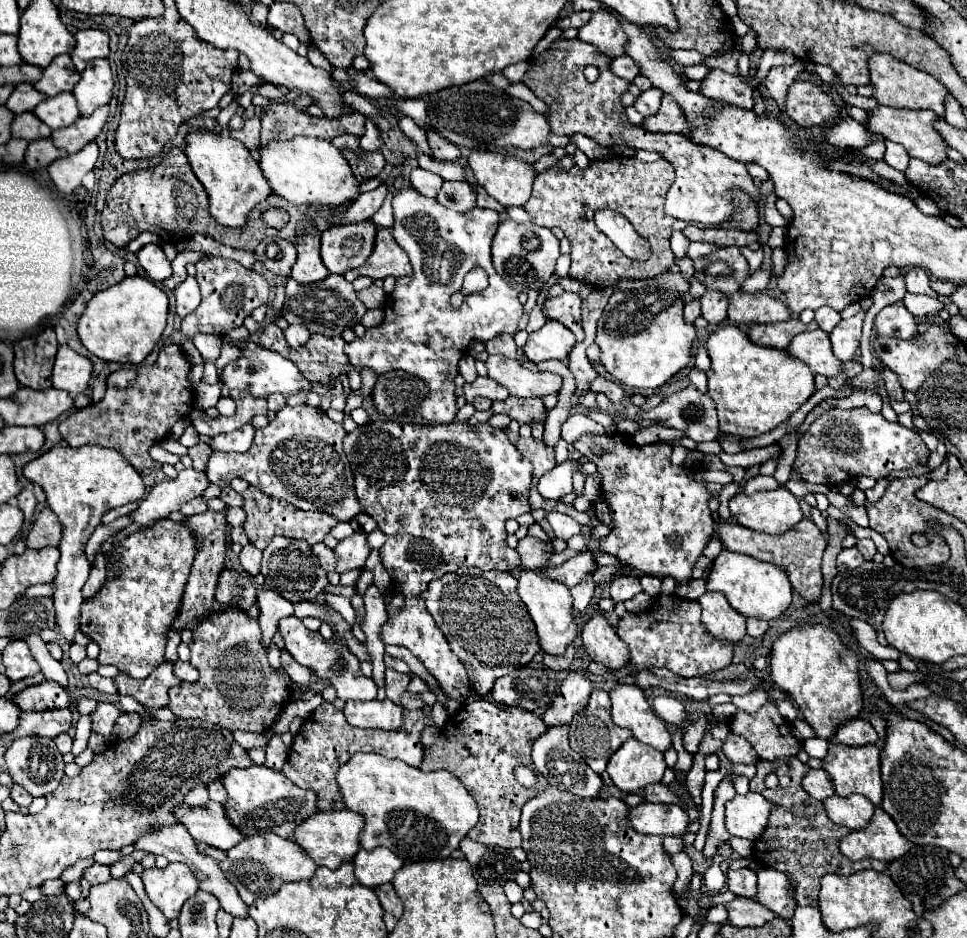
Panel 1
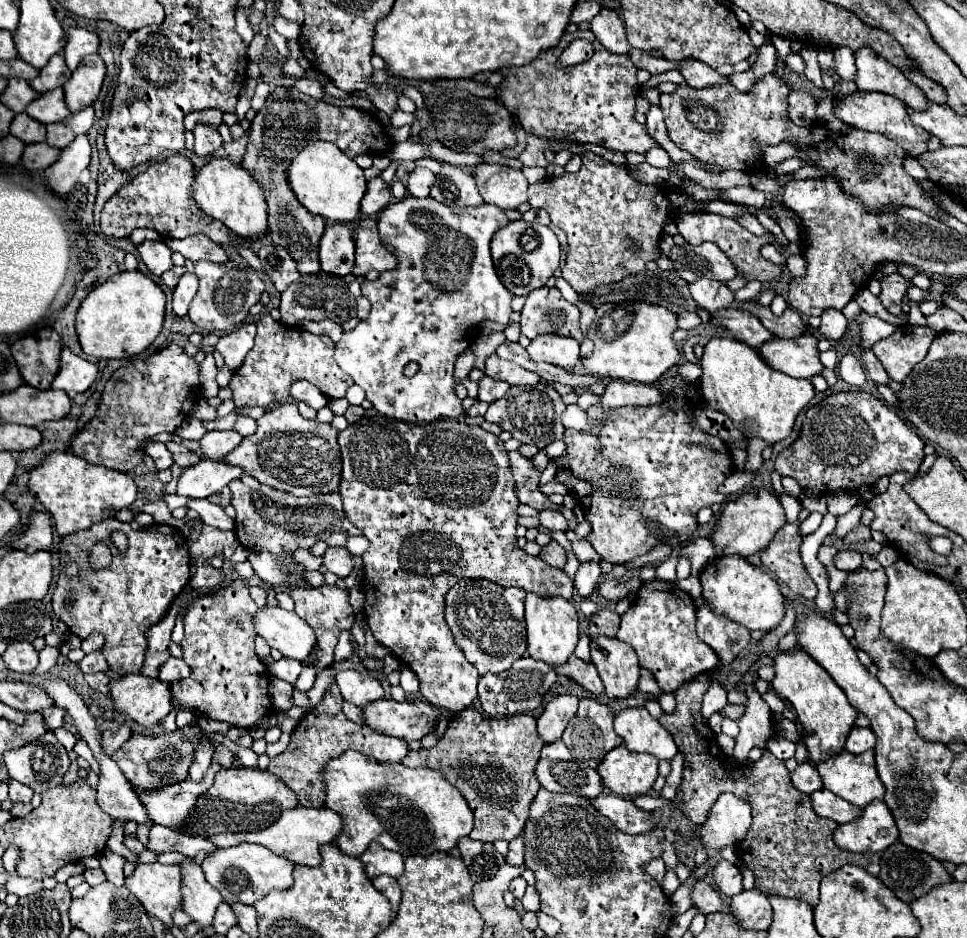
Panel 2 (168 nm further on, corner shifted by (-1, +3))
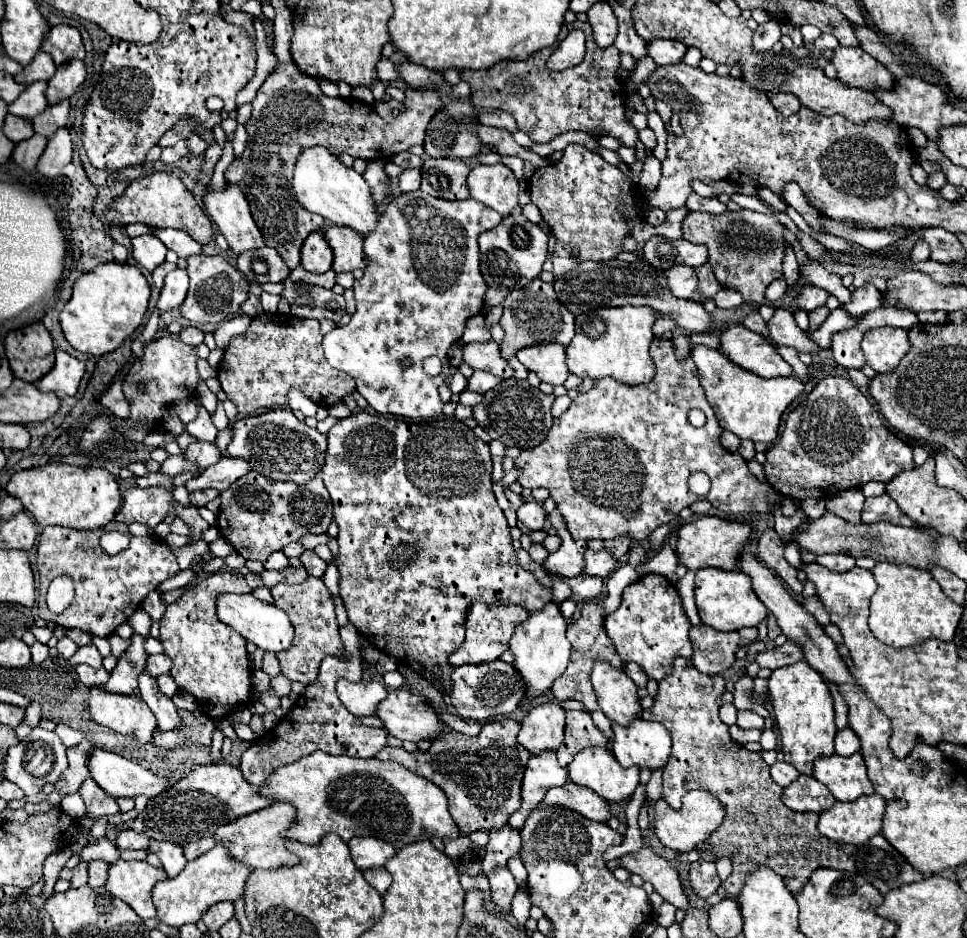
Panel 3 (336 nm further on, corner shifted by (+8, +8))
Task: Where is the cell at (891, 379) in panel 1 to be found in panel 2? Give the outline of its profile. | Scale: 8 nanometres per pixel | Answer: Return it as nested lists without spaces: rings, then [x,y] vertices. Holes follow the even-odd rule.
[[[862,350],[860,356],[862,356],[860,362],[862,362],[864,368],[868,370],[868,376],[870,376],[876,384],[888,386],[888,384],[890,384],[890,376],[888,376],[888,372],[884,372],[884,366],[880,364],[880,360],[876,360],[876,356],[874,356],[870,350]]]

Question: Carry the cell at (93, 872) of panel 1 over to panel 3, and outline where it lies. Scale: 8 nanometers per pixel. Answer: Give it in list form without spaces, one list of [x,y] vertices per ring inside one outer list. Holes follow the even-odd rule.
[[[81,861],[75,869],[73,869],[73,877],[71,877],[71,887],[77,889],[77,887],[83,887],[87,883],[87,863]]]

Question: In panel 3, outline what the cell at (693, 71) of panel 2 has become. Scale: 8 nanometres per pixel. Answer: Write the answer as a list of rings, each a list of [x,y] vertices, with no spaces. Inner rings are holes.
[[[653,39],[647,43],[647,55],[655,59],[657,65],[671,65],[679,63],[685,55],[687,47],[679,41],[667,41],[667,39]]]

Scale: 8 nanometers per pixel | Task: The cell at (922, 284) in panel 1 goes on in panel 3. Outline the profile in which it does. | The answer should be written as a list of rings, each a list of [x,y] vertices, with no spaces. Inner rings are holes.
[[[865,283],[863,287],[855,289],[851,293],[851,301],[849,303],[841,303],[841,307],[849,315],[865,315],[865,313],[873,311],[875,307],[881,307],[881,291],[875,285]]]

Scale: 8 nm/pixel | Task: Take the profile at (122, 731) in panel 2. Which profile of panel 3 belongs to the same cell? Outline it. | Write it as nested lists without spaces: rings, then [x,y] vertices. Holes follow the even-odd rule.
[[[81,741],[75,747],[67,749],[67,757],[69,757],[69,767],[63,771],[63,775],[59,777],[59,781],[55,783],[55,791],[61,795],[69,795],[69,793],[77,793],[81,783],[89,777],[89,769],[87,769],[87,757],[89,751],[93,749],[91,743]]]

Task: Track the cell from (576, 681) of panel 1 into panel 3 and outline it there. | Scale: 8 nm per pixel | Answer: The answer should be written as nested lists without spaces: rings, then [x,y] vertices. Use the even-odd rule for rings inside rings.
[[[543,703],[527,713],[521,723],[521,731],[517,741],[531,755],[539,755],[543,751],[557,751],[563,743],[563,727],[565,727],[565,711],[557,703]]]

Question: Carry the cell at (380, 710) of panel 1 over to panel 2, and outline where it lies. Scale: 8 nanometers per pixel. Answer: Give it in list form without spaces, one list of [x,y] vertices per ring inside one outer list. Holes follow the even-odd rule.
[[[374,700],[362,708],[364,724],[386,736],[404,738],[408,742],[422,740],[432,732],[436,710],[422,700]]]

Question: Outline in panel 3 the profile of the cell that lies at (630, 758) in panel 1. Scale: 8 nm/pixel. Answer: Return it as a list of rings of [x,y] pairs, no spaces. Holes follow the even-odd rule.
[[[607,747],[577,753],[567,773],[571,783],[589,787],[607,803],[627,801],[639,785],[639,767],[621,767]]]

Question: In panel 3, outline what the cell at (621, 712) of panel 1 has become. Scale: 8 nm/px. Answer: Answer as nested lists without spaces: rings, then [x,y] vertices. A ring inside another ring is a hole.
[[[635,719],[629,727],[613,723],[615,741],[613,755],[623,767],[647,767],[651,771],[663,769],[671,755],[671,735],[663,725]]]

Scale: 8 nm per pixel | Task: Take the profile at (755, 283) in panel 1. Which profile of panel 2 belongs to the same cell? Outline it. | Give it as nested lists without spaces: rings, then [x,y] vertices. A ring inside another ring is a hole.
[[[700,278],[690,284],[690,292],[696,304],[706,312],[718,312],[720,308],[736,306],[734,292],[724,282],[718,282],[718,280]]]

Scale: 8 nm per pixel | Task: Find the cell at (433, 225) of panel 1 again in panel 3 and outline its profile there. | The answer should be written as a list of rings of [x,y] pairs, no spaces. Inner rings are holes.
[[[423,191],[401,193],[385,205],[377,229],[369,233],[363,243],[363,253],[369,263],[363,277],[353,283],[357,309],[347,325],[333,329],[323,339],[329,365],[351,375],[359,393],[377,413],[391,413],[409,419],[435,419],[441,415],[443,401],[437,389],[449,377],[451,363],[447,351],[461,339],[465,321],[481,313],[483,295],[487,291],[479,271],[477,237],[499,225],[501,219],[503,217],[497,211],[491,211],[475,199],[445,201],[423,195]],[[431,355],[439,357],[443,363],[443,373],[437,377],[429,377],[423,371],[423,361]],[[403,359],[409,359],[411,365],[403,367]]]

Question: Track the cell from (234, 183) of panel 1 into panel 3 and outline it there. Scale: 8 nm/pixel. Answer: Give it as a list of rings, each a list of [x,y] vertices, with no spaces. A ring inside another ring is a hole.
[[[227,185],[225,191],[207,191],[205,211],[235,255],[265,245],[263,235],[251,217],[249,203],[237,185]]]

